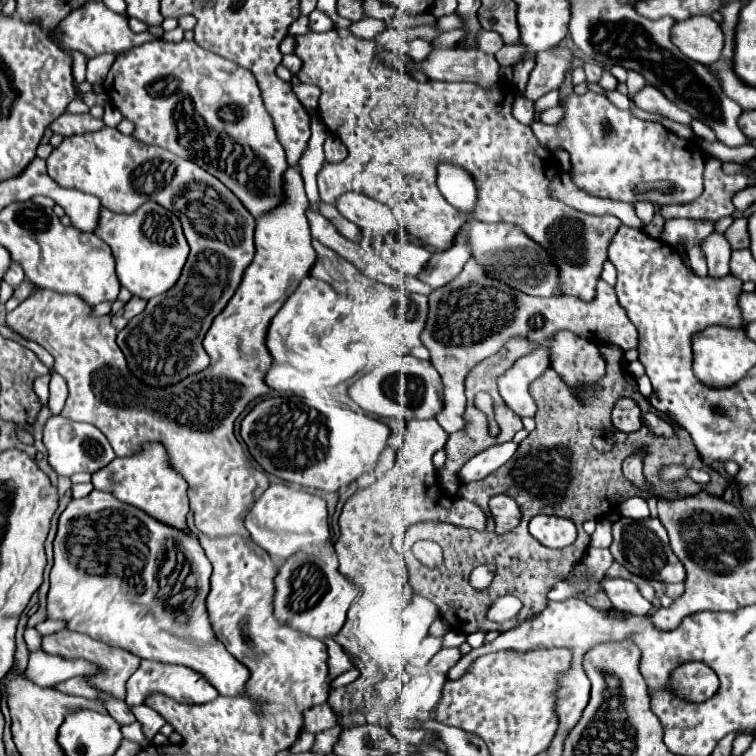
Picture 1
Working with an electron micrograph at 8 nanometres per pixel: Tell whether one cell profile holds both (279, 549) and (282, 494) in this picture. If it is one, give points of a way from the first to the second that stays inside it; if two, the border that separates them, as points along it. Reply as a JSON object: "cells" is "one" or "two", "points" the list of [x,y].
{"cells":"one","points":[[287,498]]}

